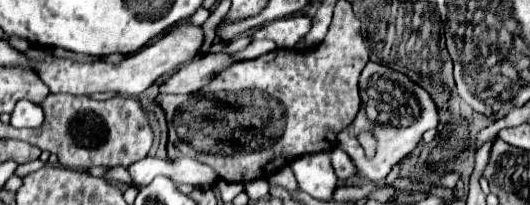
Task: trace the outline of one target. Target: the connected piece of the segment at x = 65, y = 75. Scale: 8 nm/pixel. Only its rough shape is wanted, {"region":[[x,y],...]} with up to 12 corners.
{"region":[[182,22],[118,66],[32,50],[52,94],[140,94],[198,56],[202,26]]}

